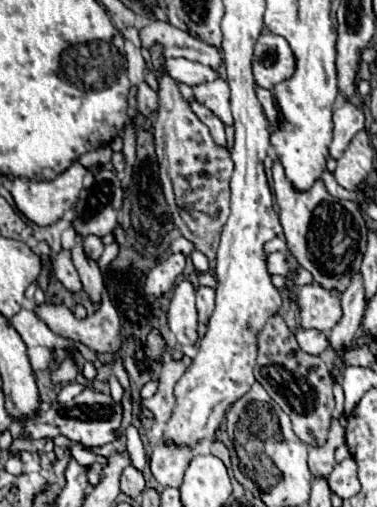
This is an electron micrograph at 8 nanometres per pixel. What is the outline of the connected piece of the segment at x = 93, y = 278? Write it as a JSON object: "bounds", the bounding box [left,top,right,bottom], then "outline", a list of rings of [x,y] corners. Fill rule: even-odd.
{"bounds":[73,236,103,304],"outline":[[[77,236],[77,246],[73,248],[73,264],[79,272],[79,278],[81,278],[81,284],[83,284],[83,290],[87,294],[87,298],[93,302],[93,304],[99,304],[101,302],[101,290],[103,290],[103,278],[101,278],[101,272],[97,268],[95,262],[89,262],[89,258],[85,258],[85,254],[81,254],[81,242],[83,238]]]}

